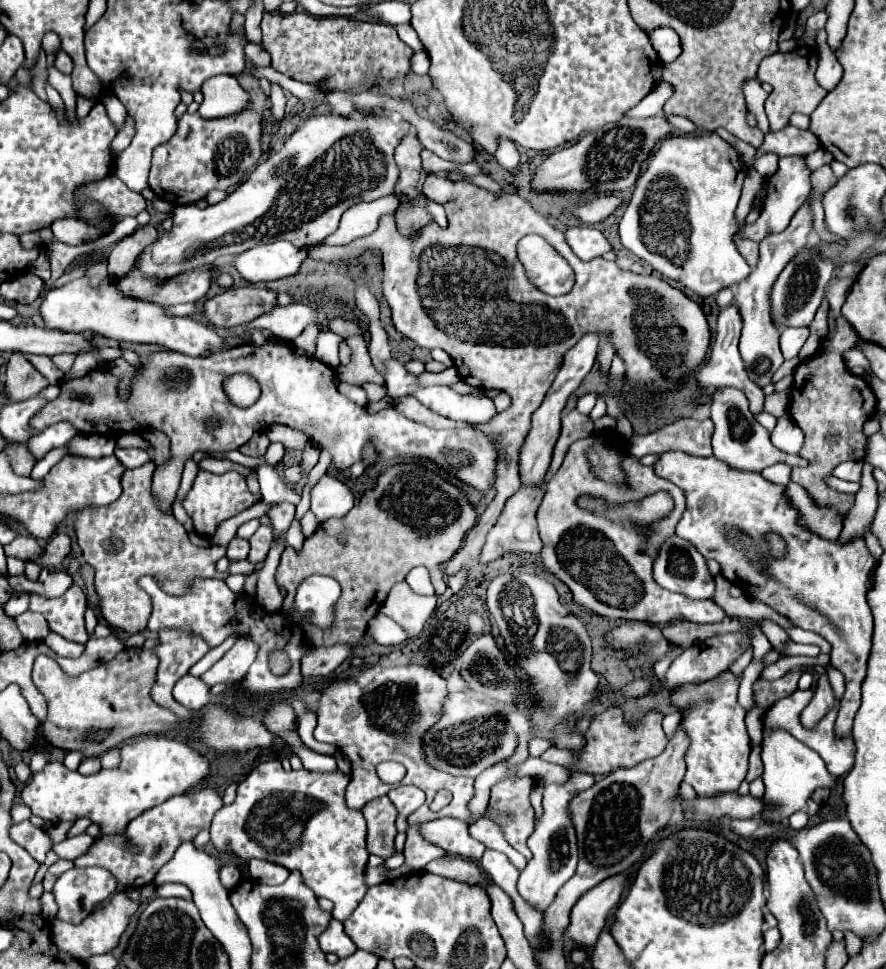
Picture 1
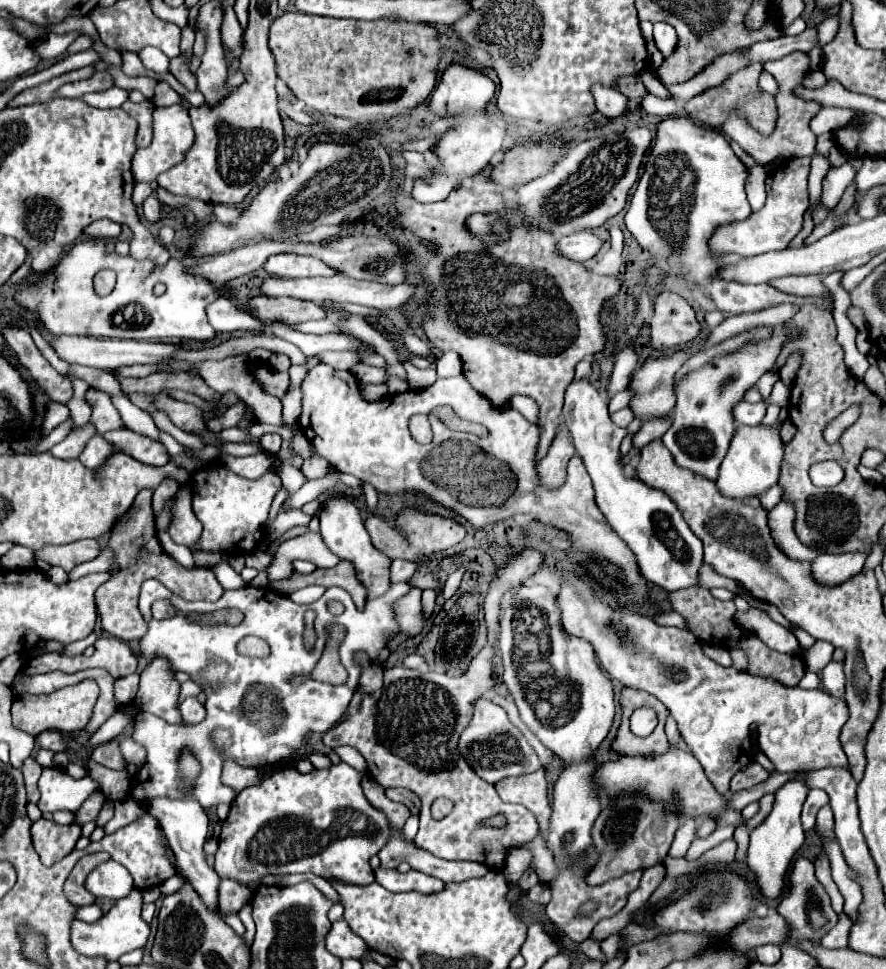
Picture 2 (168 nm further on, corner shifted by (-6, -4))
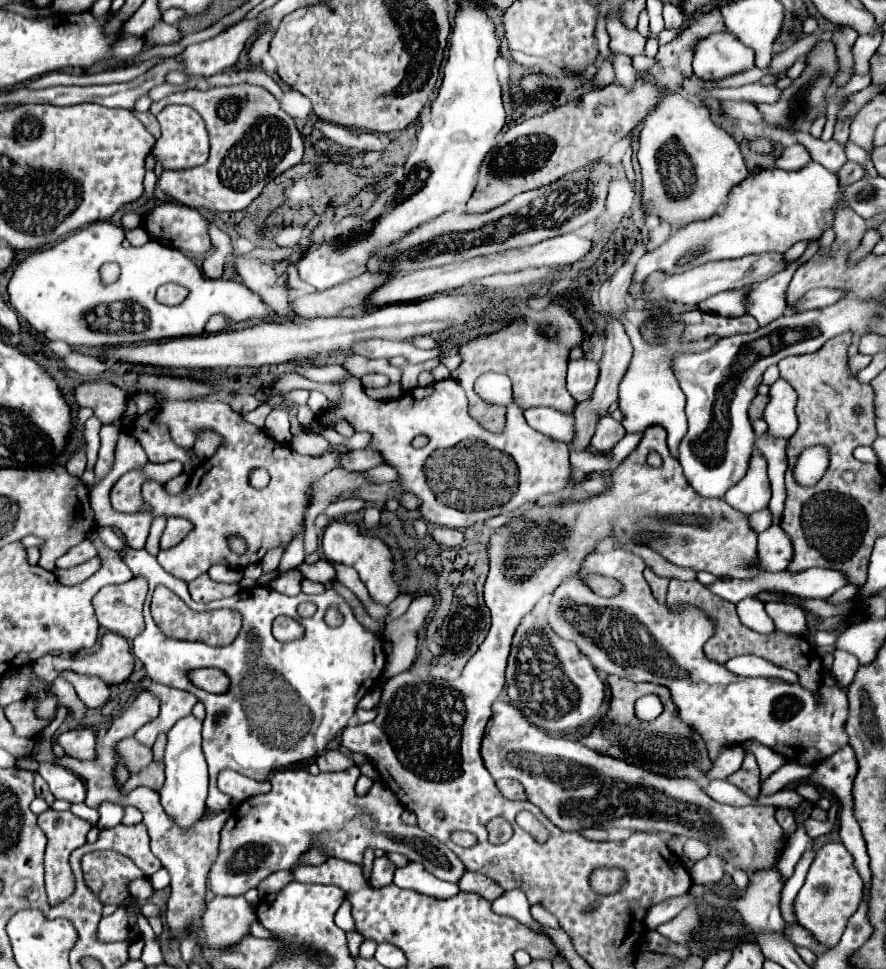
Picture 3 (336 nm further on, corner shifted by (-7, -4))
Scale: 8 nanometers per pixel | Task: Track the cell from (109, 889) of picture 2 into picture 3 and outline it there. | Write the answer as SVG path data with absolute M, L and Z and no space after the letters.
M136 879L136 881L130 883L130 895L136 897L138 901L150 899L152 893L154 893L154 887L152 887L152 883L148 879Z

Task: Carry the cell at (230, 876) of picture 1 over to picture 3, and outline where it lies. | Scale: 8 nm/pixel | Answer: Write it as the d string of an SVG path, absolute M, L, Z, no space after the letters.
M214 897L204 911L204 917L200 919L200 947L212 947L212 949L226 949L236 943L240 943L244 937L250 935L250 925L256 919L254 907L244 897Z

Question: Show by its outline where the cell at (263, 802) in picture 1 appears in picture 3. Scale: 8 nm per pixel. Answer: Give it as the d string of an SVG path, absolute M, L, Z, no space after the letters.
M352 765L346 771L320 773L320 775L310 775L300 769L286 769L286 771L274 773L270 779L270 783L272 783L270 793L250 797L230 813L230 819L226 821L224 831L222 831L220 853L210 869L210 879L208 879L210 891L214 895L222 895L222 897L244 895L248 889L256 887L262 879L266 879L274 871L292 869L298 863L300 855L306 853L314 843L320 843L330 857L338 857L338 859L344 859L350 863L362 863L366 847L388 847L388 851L404 853L410 861L422 861L426 871L432 873L434 877L450 881L450 883L458 883L460 877L464 875L466 867L456 857L456 853L452 853L436 837L424 833L420 827L402 823L400 815L402 815L404 807L400 805L396 795L388 789L388 785L384 785L382 781L374 781L374 787L370 789L370 793L364 797L358 797L354 793L354 785L356 785L358 777L360 777L360 771L356 765Z

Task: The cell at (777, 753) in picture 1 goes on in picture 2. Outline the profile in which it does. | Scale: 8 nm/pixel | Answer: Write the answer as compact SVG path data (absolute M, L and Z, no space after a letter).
M795 777L793 781L787 781L783 787L775 791L775 803L771 813L765 817L761 825L751 829L751 841L749 841L749 853L747 853L747 865L755 873L755 883L759 891L775 899L783 893L785 887L785 873L789 869L789 863L797 849L803 843L803 827L801 827L801 807L809 795L809 785L803 781L803 777Z

